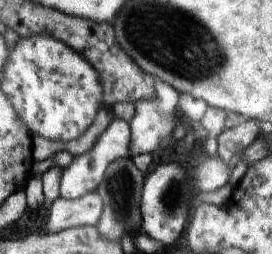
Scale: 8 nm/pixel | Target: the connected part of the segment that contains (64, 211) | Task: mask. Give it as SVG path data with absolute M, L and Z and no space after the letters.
M96 191L75 200L56 198L50 205L50 219L44 233L58 233L62 229L95 226L103 212L103 202Z

